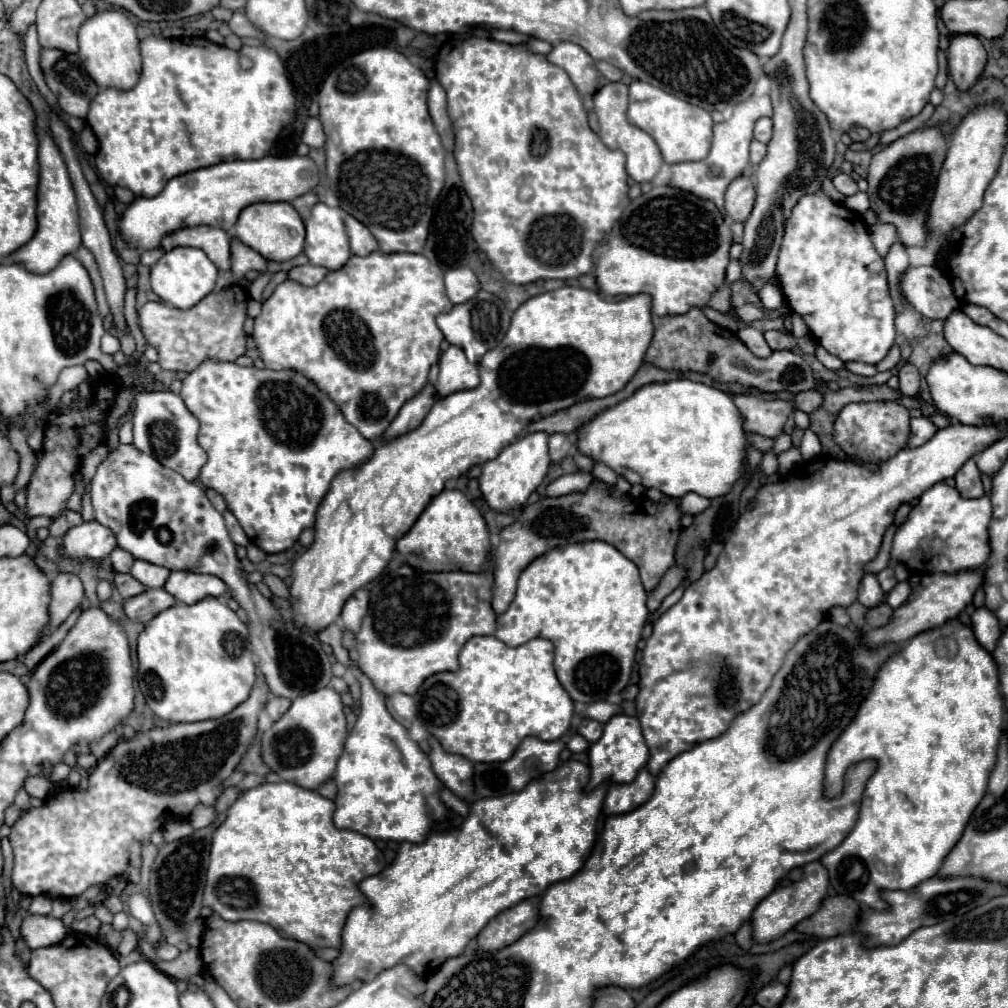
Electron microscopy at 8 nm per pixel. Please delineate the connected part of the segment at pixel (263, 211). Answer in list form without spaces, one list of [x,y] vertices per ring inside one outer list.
[[[256,202],[246,206],[236,222],[236,236],[240,242],[262,254],[266,260],[292,260],[304,248],[304,222],[290,202]]]

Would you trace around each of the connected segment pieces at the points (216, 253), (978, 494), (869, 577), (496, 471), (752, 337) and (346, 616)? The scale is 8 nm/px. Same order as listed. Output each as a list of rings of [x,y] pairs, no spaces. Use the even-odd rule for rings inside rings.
[[[196,226],[196,228],[182,228],[174,234],[168,234],[162,240],[164,250],[172,250],[176,246],[192,246],[206,252],[206,256],[214,262],[218,270],[230,270],[230,242],[232,234],[214,228],[214,226]]]
[[[972,458],[958,470],[958,474],[954,478],[956,478],[956,488],[964,498],[982,498],[984,496],[984,488],[980,482],[980,470]]]
[[[866,574],[862,584],[860,584],[860,590],[858,590],[858,602],[866,608],[874,608],[878,606],[882,600],[884,600],[884,590],[880,588],[878,580],[874,574]]]
[[[532,432],[526,434],[524,438],[508,444],[494,460],[488,460],[482,466],[482,476],[480,480],[480,492],[486,504],[494,512],[512,512],[512,510],[522,510],[530,498],[530,494],[542,484],[546,472],[550,466],[550,456],[548,456],[548,434],[544,432]]]
[[[746,326],[746,328],[738,330],[738,338],[740,338],[756,356],[760,356],[760,358],[766,358],[768,354],[772,354],[772,350],[768,348],[762,332],[758,332],[758,330],[752,328],[752,326]]]
[[[360,588],[350,596],[350,600],[342,608],[342,616],[340,616],[342,626],[346,626],[356,634],[360,630],[362,618],[366,616],[366,610],[368,610],[368,590]]]

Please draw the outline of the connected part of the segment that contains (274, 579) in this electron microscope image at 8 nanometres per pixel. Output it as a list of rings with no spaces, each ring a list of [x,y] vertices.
[[[266,574],[264,576],[264,584],[272,590],[272,594],[276,596],[282,596],[282,598],[288,598],[288,586],[274,574]]]

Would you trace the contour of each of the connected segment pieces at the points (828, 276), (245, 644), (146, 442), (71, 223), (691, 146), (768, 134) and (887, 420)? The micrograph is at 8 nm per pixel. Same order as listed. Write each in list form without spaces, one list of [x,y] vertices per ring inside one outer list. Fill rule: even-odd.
[[[824,190],[802,196],[792,208],[792,214],[784,226],[776,274],[790,310],[802,316],[810,334],[814,334],[818,344],[822,344],[830,354],[844,362],[858,360],[866,364],[878,364],[888,354],[894,344],[896,330],[894,302],[890,298],[884,258],[876,252],[864,220],[858,216],[858,224],[854,224],[854,212],[842,204],[836,204],[824,194]]]
[[[204,598],[192,606],[176,604],[152,618],[138,636],[138,684],[152,712],[166,722],[222,718],[250,696],[254,680],[256,666],[252,662],[250,630],[236,612],[216,598]]]
[[[170,390],[164,392],[142,392],[136,394],[136,414],[134,414],[134,446],[150,456],[154,456],[162,466],[180,472],[186,480],[196,480],[200,468],[206,464],[206,452],[198,444],[198,420],[186,410],[182,398]]]
[[[36,130],[40,140],[38,144],[38,164],[40,164],[40,184],[38,184],[38,230],[34,238],[24,244],[18,252],[12,254],[14,262],[24,262],[32,272],[48,272],[52,270],[66,254],[72,254],[80,246],[80,226],[78,226],[78,204],[74,196],[72,182],[68,178],[68,170],[64,158],[54,144],[52,136],[44,130]]]
[[[634,80],[630,84],[628,122],[638,126],[640,130],[648,132],[656,140],[656,144],[660,146],[660,152],[664,156],[664,162],[668,162],[668,164],[702,160],[710,152],[712,126],[714,126],[712,116],[706,110],[702,110],[690,102],[684,102],[678,96],[672,96],[646,82]]]
[[[760,118],[754,126],[754,138],[760,142],[768,142],[772,138],[772,120],[770,118]]]
[[[892,400],[848,404],[840,410],[834,422],[834,440],[846,454],[860,456],[866,462],[882,462],[892,458],[898,450],[906,446],[906,438],[910,432],[908,420],[910,420],[908,410]]]

